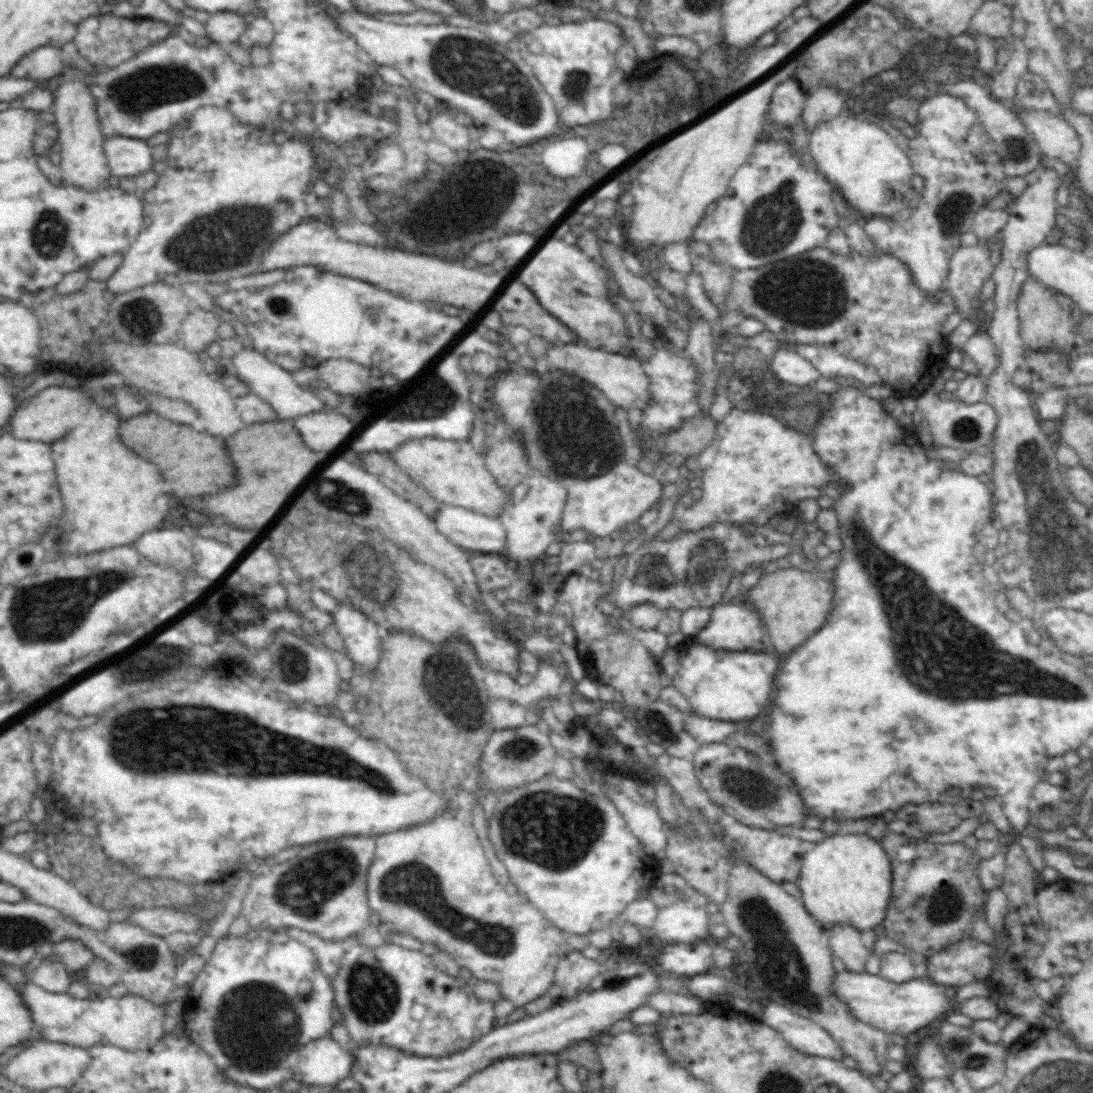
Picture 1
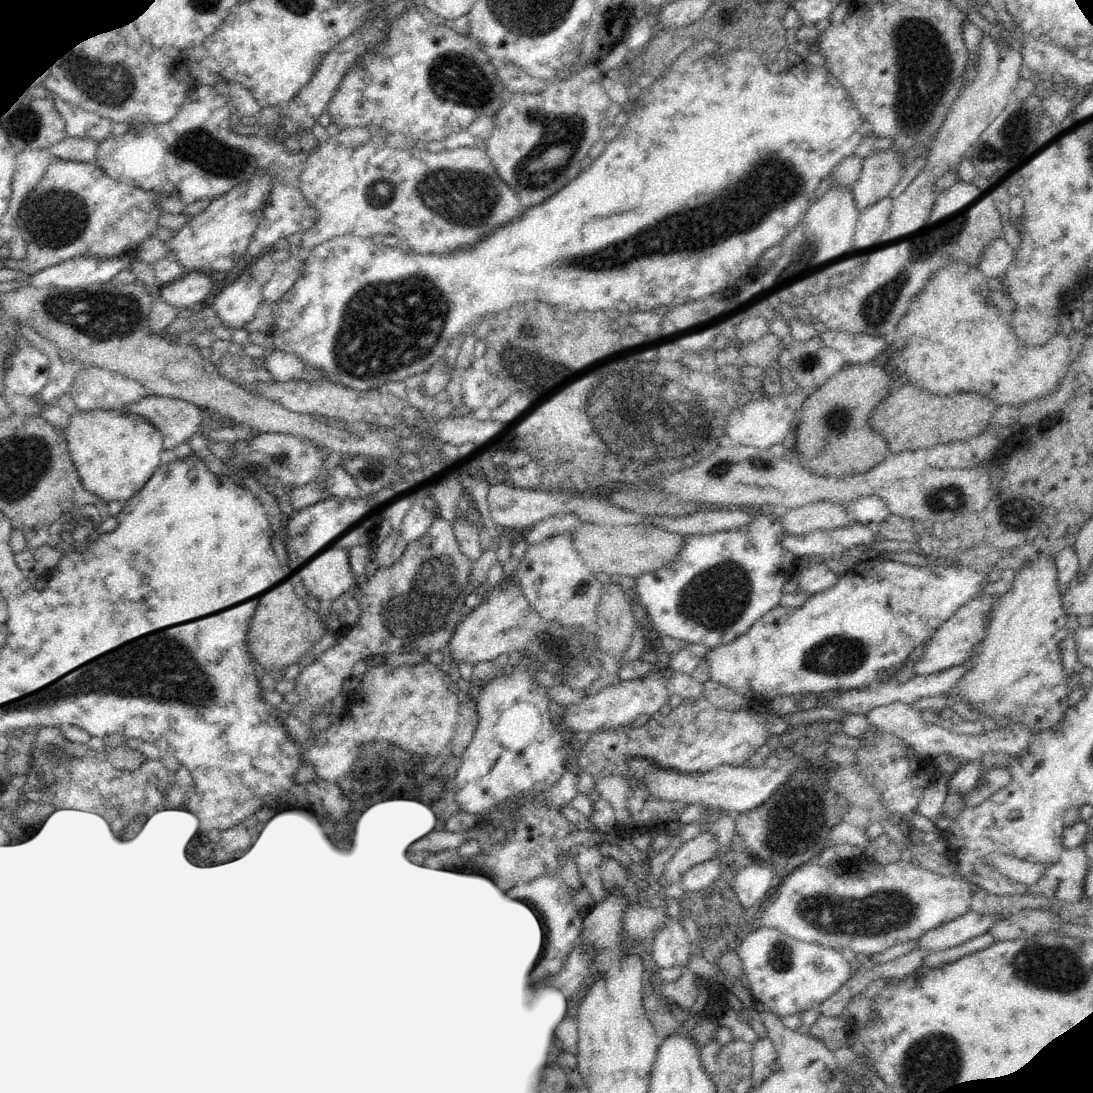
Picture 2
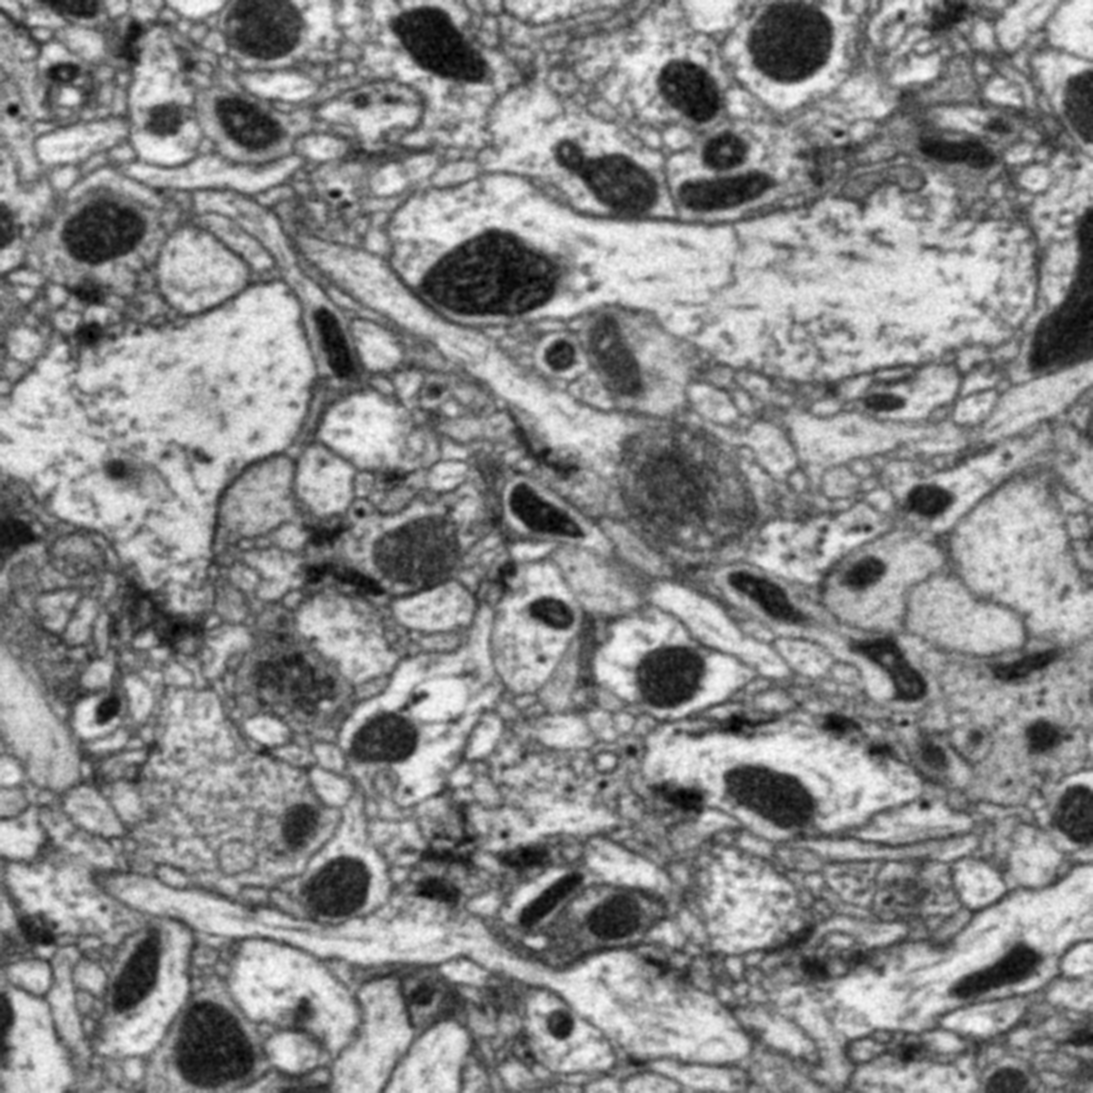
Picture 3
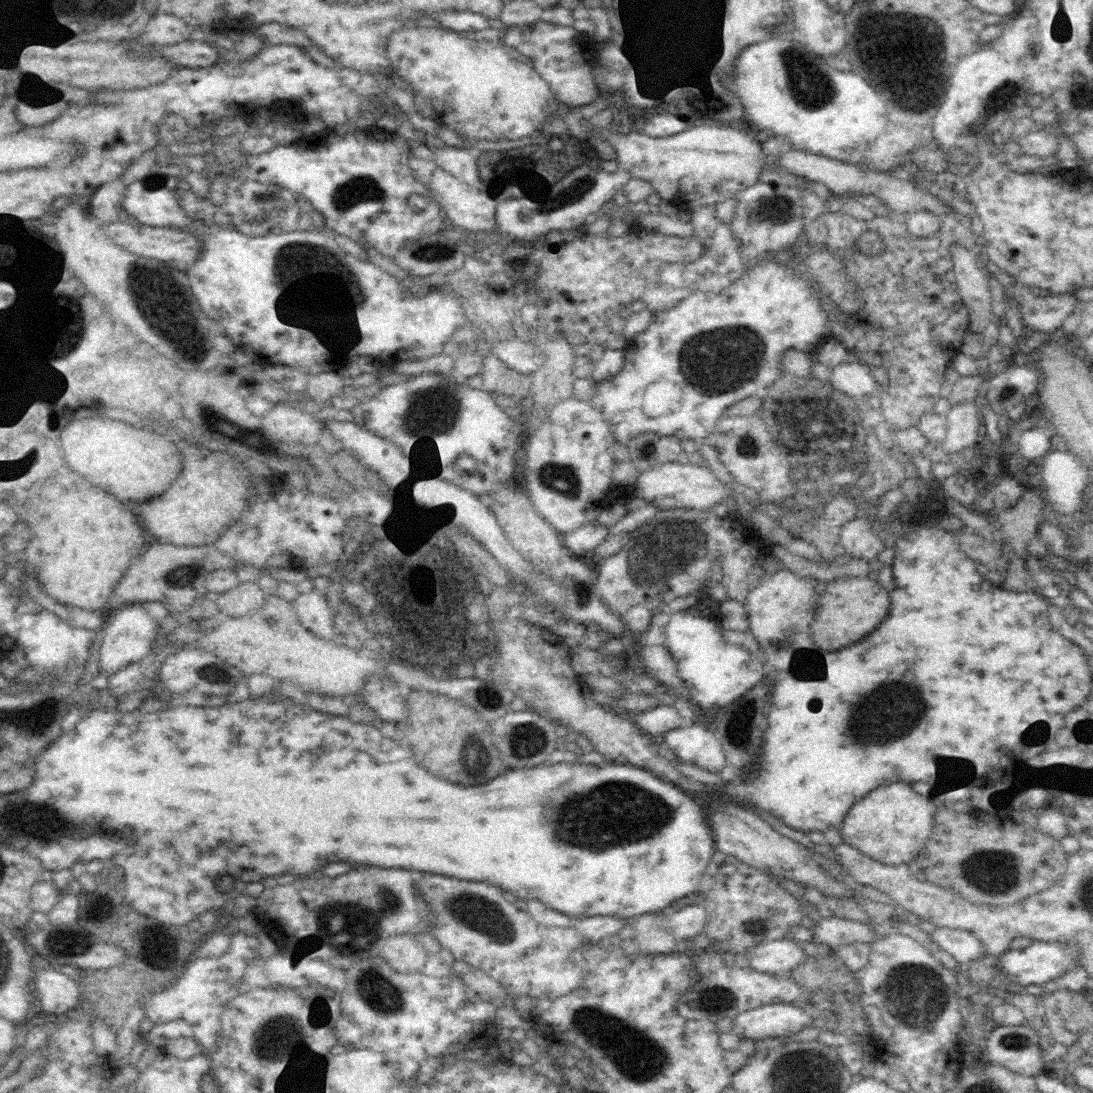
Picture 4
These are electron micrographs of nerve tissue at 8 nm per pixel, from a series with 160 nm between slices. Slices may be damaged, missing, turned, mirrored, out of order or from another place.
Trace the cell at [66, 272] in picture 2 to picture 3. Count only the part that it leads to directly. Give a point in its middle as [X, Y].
[290, 85]

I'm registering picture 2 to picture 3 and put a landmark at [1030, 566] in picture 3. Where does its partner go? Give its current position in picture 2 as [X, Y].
[980, 332]

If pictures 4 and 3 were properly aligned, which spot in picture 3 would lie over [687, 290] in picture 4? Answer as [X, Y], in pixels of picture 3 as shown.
[418, 809]

